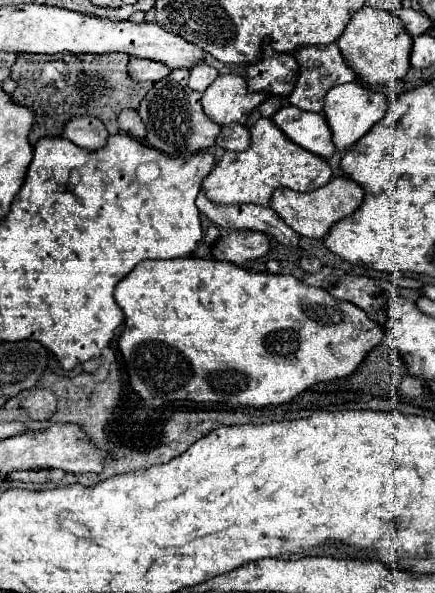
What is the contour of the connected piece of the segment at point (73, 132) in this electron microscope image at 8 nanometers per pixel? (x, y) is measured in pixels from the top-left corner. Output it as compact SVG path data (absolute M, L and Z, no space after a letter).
M83 116L83 118L73 118L63 126L61 138L71 140L77 146L83 146L87 150L99 150L103 148L109 132L105 130L103 122L95 116Z

